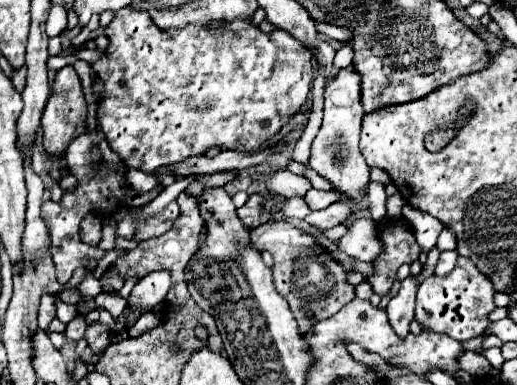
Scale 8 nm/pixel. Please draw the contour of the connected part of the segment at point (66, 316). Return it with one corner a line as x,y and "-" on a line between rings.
53,294
55,296
55,304
57,304
57,316
67,324
73,316
75,316
75,308
71,308
71,306
67,306
67,304
63,304
61,302
61,298
59,298
59,294

